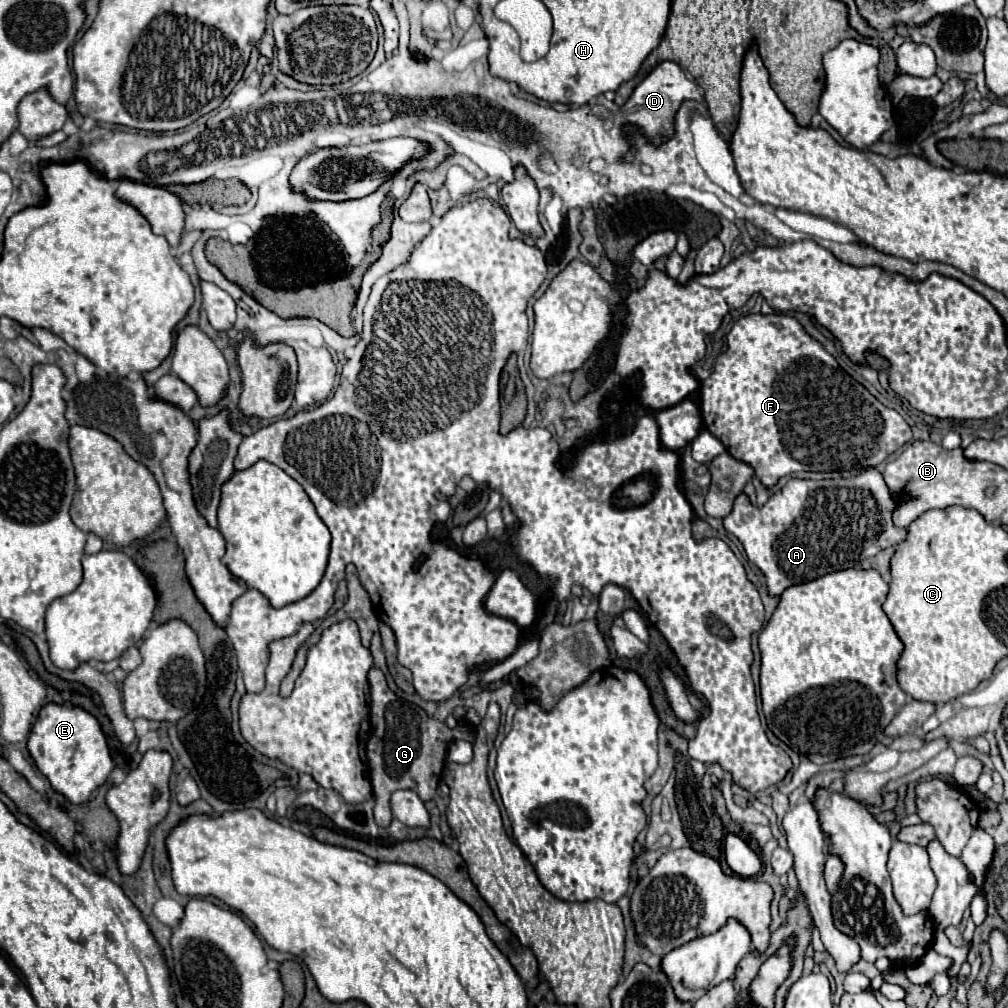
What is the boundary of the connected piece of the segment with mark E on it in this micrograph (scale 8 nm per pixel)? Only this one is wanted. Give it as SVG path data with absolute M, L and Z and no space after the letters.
M46 704L28 736L28 752L36 768L50 780L52 788L70 804L86 804L114 768L110 750L98 720L82 708Z

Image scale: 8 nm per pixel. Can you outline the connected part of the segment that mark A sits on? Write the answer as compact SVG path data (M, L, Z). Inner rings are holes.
M868 468L854 478L792 478L762 508L752 506L748 496L740 494L730 516L724 518L724 528L742 542L748 558L760 566L768 594L780 596L790 586L816 580L830 572L858 568L862 560L904 542L908 528L896 528L892 512L908 500L908 492L892 496L876 468Z

